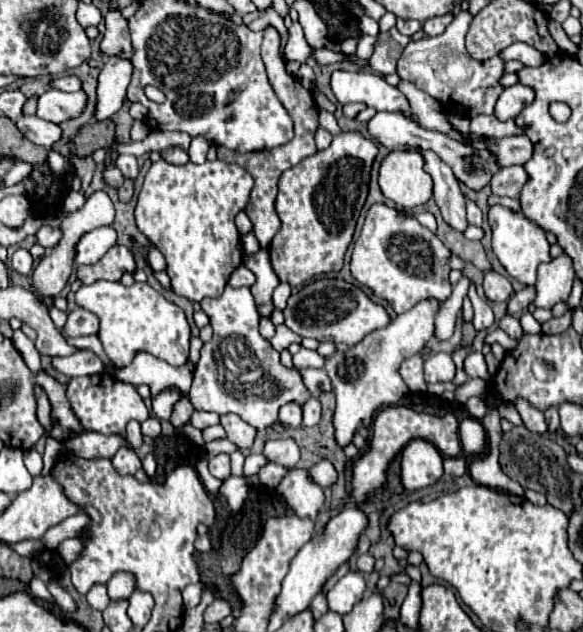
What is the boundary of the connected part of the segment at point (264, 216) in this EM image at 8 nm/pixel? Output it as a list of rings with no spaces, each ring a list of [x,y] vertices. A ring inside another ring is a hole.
[[[266,27],[264,29],[264,41],[262,41],[262,59],[264,59],[264,65],[266,65],[266,73],[268,73],[268,79],[270,79],[270,85],[274,87],[280,103],[284,105],[284,109],[288,111],[288,115],[292,117],[294,121],[294,137],[292,141],[276,147],[276,149],[268,149],[268,151],[258,151],[258,153],[236,153],[236,151],[230,151],[226,147],[218,147],[218,159],[220,161],[232,161],[240,167],[244,167],[252,179],[254,179],[254,189],[252,189],[252,195],[250,195],[250,201],[246,205],[246,215],[250,217],[252,225],[254,225],[254,235],[256,239],[260,241],[262,249],[268,249],[272,237],[280,231],[280,219],[278,219],[278,213],[274,209],[274,203],[276,203],[276,195],[278,195],[278,179],[280,175],[298,165],[302,159],[306,159],[308,155],[314,155],[316,153],[316,145],[314,145],[314,133],[318,129],[318,107],[314,103],[314,97],[310,91],[306,91],[300,81],[292,75],[286,73],[284,69],[284,61],[280,59],[280,35],[274,27]]]

